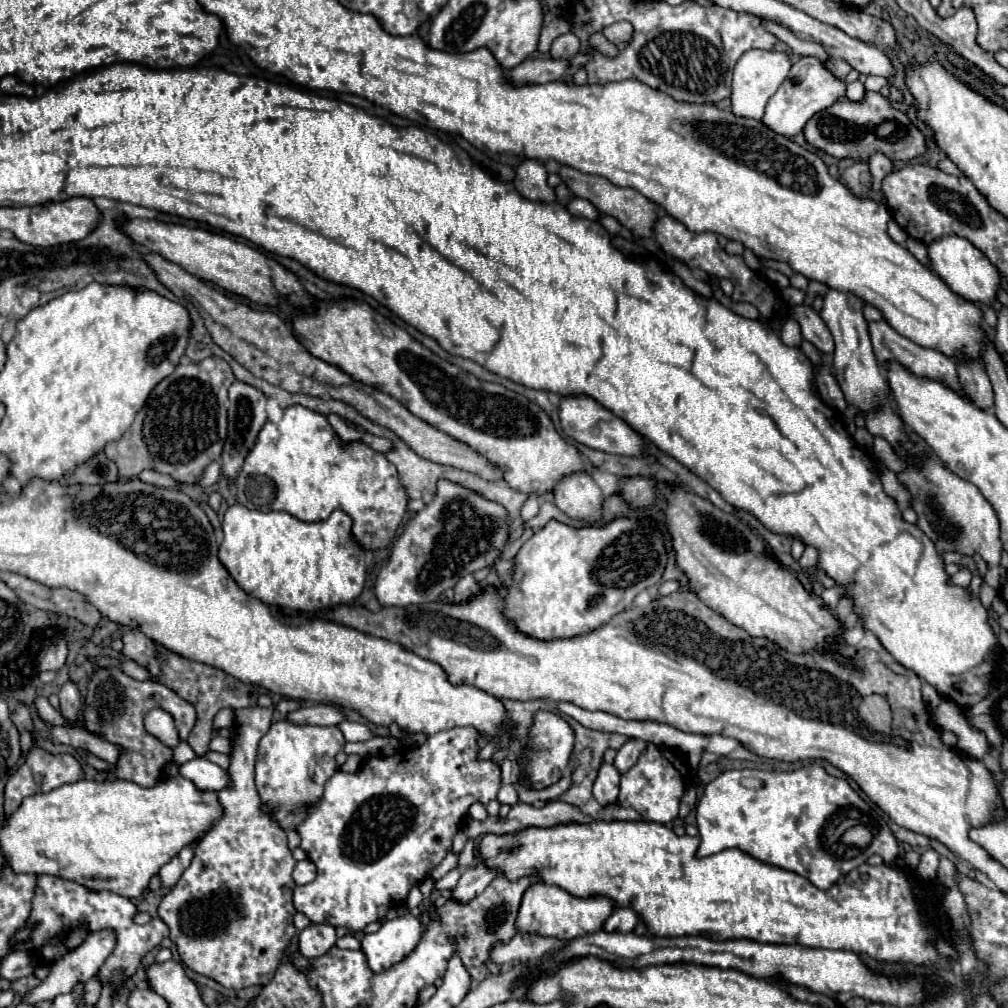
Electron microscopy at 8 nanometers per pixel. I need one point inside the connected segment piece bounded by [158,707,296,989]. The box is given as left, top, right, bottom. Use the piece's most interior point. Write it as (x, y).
(231, 916)

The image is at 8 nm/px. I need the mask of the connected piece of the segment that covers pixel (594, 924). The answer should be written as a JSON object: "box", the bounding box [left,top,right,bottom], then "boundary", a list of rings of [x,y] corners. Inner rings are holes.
{"box":[516,883,612,939],"boundary":[[[534,883],[522,895],[520,911],[516,917],[516,929],[522,933],[536,933],[542,937],[560,937],[560,939],[576,939],[588,933],[596,933],[602,929],[602,923],[612,913],[612,903],[606,897],[588,897],[578,899],[560,887]]]}

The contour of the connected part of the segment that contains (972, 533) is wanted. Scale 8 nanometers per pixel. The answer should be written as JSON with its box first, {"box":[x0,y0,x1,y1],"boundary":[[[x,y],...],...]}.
{"box":[898,457,1006,589],"boundary":[[[936,457],[924,465],[924,473],[916,473],[908,461],[898,473],[898,481],[910,491],[910,507],[916,511],[916,527],[936,545],[940,553],[956,551],[960,555],[980,555],[988,563],[986,583],[1000,589],[1006,579],[1006,569],[1000,567],[1000,523],[994,507],[984,499],[984,495],[972,483],[960,479],[950,469],[946,469]]]}

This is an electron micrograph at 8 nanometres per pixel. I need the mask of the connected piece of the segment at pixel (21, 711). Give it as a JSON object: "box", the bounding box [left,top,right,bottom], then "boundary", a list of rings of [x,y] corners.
{"box":[12,705,32,731],"boundary":[[[20,705],[20,707],[18,707],[14,713],[12,713],[12,721],[16,723],[18,731],[24,731],[24,729],[32,731],[32,719],[30,719],[30,715],[28,715],[28,709],[26,709],[24,705]]]}

